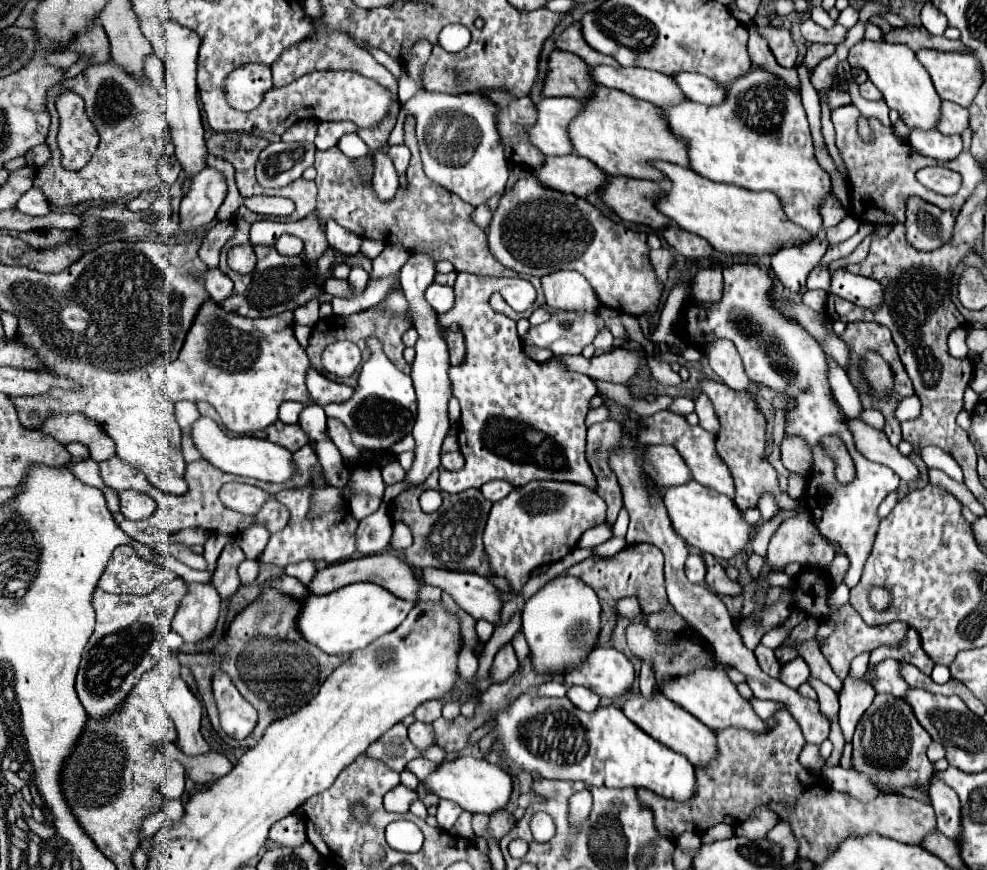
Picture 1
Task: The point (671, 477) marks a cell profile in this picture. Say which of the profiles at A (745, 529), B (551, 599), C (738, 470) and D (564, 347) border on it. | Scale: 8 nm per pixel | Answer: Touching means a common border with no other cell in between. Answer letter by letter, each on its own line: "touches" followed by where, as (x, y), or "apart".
A: touches (678, 485)
B: apart
C: apart
D: apart

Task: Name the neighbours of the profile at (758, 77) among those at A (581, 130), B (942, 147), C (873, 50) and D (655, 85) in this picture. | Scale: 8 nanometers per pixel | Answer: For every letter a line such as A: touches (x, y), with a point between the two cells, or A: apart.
A: touches (677, 136)
B: apart
C: apart
D: touches (674, 104)

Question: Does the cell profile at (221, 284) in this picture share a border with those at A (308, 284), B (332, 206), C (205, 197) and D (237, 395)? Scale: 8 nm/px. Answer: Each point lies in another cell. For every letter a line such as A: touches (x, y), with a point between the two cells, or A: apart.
A: touches (230, 280)
B: apart
C: apart
D: touches (215, 300)

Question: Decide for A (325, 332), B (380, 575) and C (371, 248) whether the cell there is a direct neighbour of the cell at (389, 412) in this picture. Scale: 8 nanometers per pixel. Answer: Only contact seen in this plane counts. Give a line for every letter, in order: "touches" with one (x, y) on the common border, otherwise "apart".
A: touches (384, 354)
B: apart
C: apart

